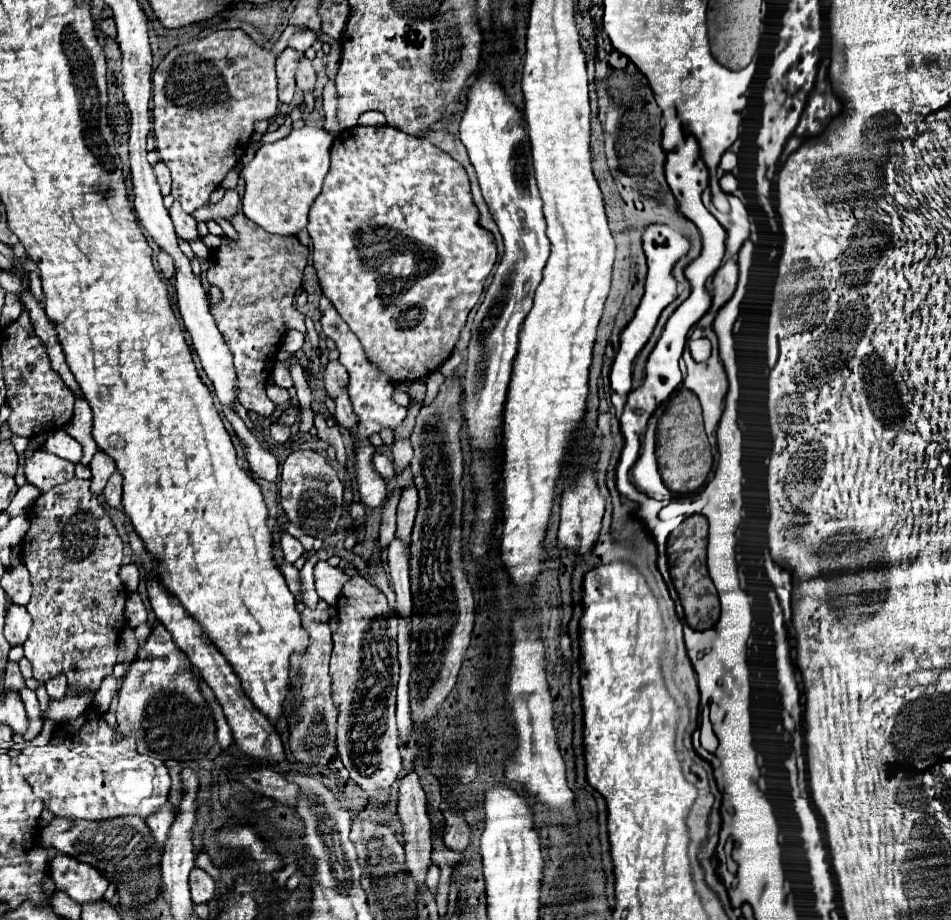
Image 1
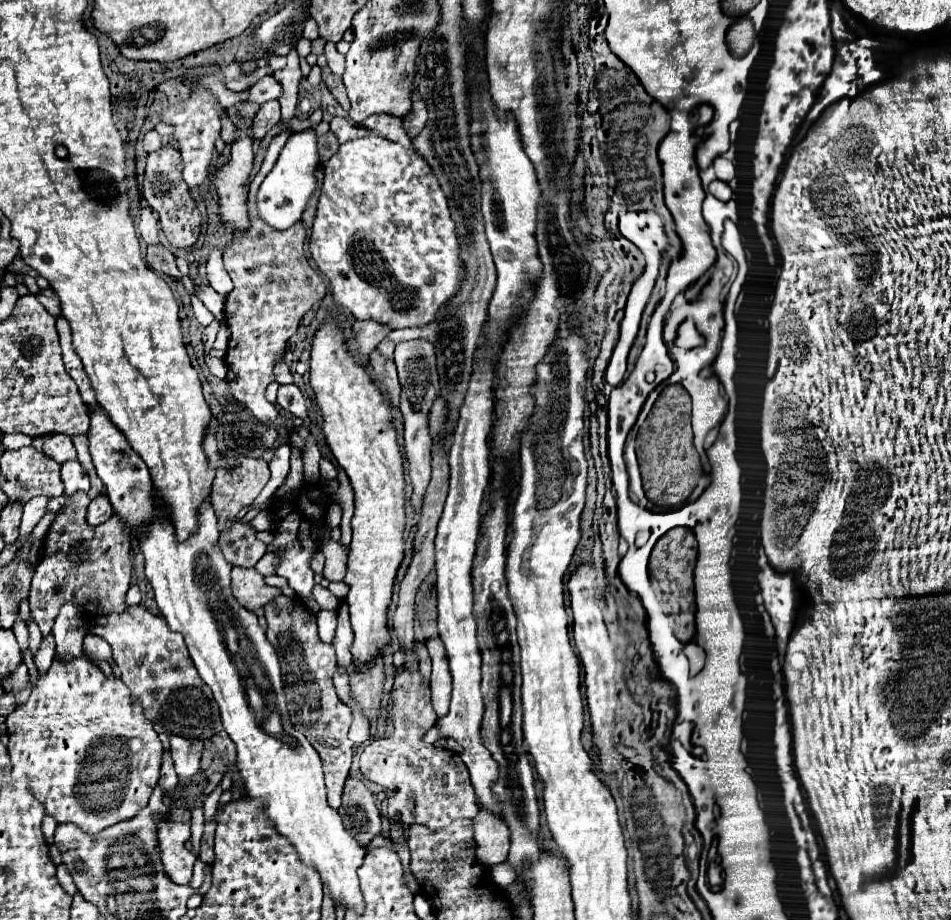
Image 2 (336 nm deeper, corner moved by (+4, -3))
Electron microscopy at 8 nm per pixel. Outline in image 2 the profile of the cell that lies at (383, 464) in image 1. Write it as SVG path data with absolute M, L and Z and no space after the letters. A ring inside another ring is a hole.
M295 384L280 385L277 391L276 402L295 417L301 417L301 419L308 417L305 397Z

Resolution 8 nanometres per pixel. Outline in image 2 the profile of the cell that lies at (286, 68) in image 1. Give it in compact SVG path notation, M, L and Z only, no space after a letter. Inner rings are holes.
M273 99L273 101L267 101L259 107L257 115L253 117L253 139L255 143L259 143L265 133L269 133L275 125L279 123L279 101Z

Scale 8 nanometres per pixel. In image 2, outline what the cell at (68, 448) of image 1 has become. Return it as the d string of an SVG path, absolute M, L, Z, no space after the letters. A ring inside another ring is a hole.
M49 435L43 443L43 453L57 463L75 459L75 447L71 443L71 437L67 435Z

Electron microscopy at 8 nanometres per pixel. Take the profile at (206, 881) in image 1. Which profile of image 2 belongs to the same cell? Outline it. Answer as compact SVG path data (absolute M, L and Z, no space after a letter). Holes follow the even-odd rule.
M177 803L169 807L169 815L157 823L163 865L167 875L179 885L191 883L193 863L197 861L197 857L185 847L185 843L191 839L189 819L189 809L183 803Z

